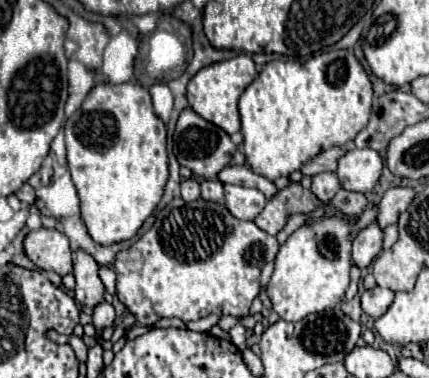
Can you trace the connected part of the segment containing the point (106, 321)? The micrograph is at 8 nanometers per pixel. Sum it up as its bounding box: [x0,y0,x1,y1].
[92,302,114,332]

